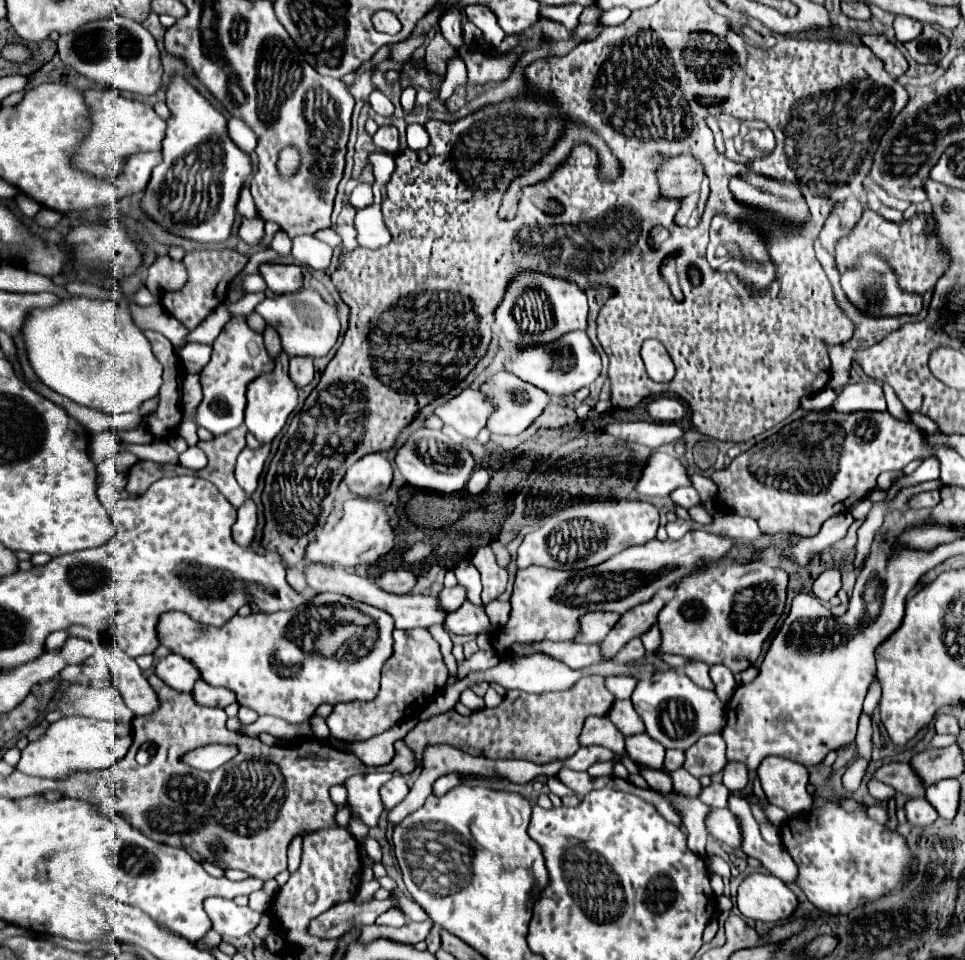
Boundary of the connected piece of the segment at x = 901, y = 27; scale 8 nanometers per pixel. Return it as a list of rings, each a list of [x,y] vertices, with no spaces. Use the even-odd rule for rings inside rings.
[[[896,16],[896,20],[894,20],[894,30],[896,30],[898,42],[914,40],[916,36],[920,36],[922,28],[924,28],[924,22],[914,20],[910,16]]]

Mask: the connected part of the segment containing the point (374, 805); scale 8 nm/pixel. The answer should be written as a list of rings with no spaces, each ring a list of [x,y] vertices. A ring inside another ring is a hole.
[[[372,772],[364,778],[350,778],[344,786],[348,790],[348,804],[352,812],[358,812],[360,818],[374,828],[378,824],[380,814],[384,812],[384,804],[380,798],[380,788],[392,778],[390,772]]]

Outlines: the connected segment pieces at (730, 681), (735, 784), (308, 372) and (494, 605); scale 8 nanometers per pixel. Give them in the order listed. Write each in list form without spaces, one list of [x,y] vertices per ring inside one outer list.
[[[714,664],[710,666],[710,676],[712,676],[712,682],[716,686],[716,694],[722,702],[728,702],[732,698],[732,692],[736,690],[736,680],[734,680],[734,674],[730,668],[726,668],[724,664]]]
[[[730,760],[726,764],[726,768],[724,768],[724,784],[732,792],[744,790],[746,784],[748,784],[748,770],[746,770],[746,766],[736,762],[736,760]]]
[[[308,356],[290,358],[290,376],[298,386],[306,386],[314,378],[314,364]]]
[[[492,600],[490,604],[486,604],[486,614],[493,626],[502,627],[508,622],[510,616],[510,602]]]

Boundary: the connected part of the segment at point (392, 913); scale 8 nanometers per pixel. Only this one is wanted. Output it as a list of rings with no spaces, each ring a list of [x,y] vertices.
[[[390,908],[388,912],[380,914],[376,918],[376,924],[386,924],[386,926],[402,926],[406,922],[406,914],[400,908]]]

